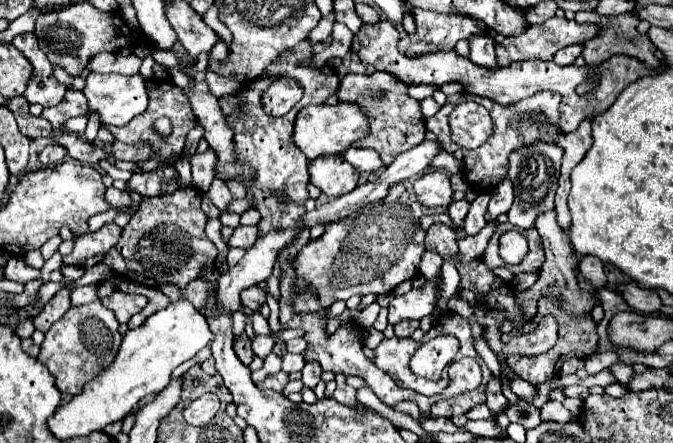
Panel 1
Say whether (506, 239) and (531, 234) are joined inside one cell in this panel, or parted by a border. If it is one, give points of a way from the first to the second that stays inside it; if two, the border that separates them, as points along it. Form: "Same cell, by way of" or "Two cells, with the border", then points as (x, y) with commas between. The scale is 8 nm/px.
Two cells, with the border (512, 268), (517, 267), (524, 260), (524, 257), (526, 257), (529, 251), (529, 245), (526, 236), (522, 235), (521, 231)

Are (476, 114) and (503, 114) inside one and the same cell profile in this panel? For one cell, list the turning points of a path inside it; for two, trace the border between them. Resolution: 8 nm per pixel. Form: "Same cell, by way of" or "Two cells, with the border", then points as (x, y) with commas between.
Two cells, with the border (458, 103), (475, 101), (483, 105), (489, 111), (493, 121), (493, 133), (492, 136), (489, 136), (487, 143), (478, 147), (478, 149), (463, 149)

